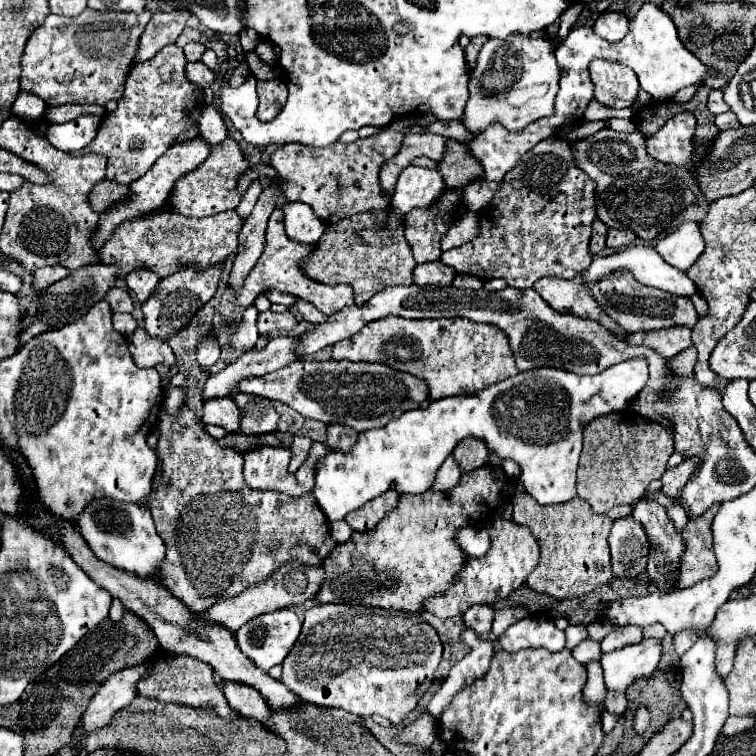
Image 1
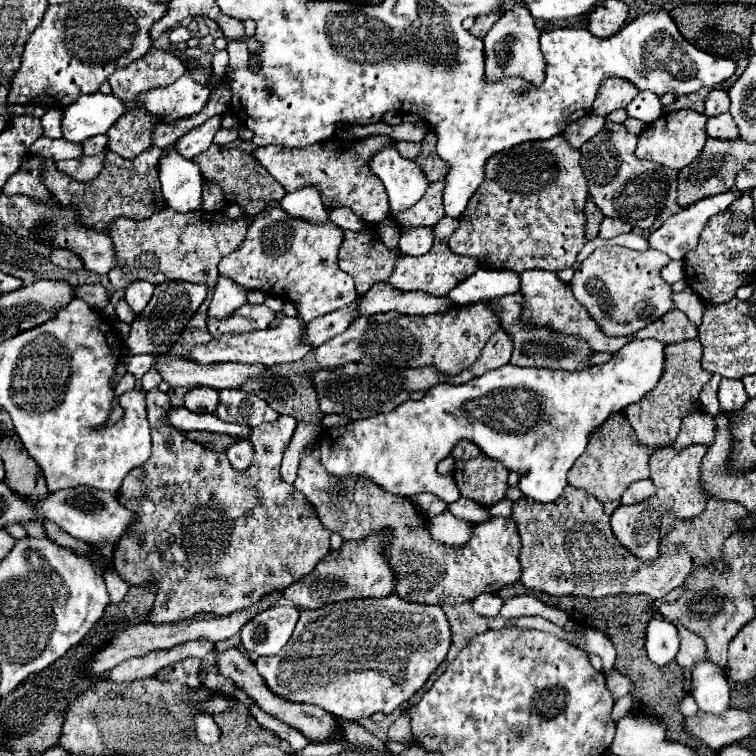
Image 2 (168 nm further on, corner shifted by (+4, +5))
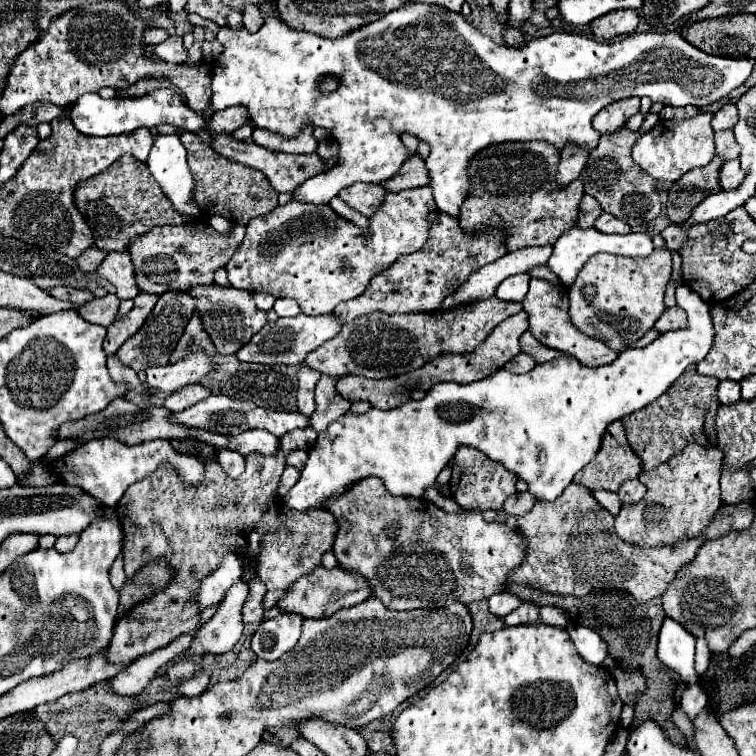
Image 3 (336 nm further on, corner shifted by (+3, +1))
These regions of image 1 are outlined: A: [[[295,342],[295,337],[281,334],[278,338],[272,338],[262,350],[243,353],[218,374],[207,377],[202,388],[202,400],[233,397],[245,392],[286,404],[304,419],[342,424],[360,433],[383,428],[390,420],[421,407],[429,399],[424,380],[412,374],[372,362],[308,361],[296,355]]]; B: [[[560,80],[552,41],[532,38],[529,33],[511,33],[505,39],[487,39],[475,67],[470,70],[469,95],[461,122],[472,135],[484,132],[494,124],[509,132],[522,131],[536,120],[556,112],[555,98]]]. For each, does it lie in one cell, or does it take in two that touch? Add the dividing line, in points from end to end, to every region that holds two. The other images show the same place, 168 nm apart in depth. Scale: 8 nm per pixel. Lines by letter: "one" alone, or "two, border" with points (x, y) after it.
A: two, border (299, 359), (295, 359), (264, 375), (244, 379), (237, 386), (239, 391)
B: one

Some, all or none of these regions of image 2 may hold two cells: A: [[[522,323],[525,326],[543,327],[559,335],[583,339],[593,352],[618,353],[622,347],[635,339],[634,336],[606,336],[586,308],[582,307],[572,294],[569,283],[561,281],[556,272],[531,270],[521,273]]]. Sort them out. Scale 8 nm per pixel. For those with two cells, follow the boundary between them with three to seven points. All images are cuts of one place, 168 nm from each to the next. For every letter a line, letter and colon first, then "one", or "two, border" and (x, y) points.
A: one

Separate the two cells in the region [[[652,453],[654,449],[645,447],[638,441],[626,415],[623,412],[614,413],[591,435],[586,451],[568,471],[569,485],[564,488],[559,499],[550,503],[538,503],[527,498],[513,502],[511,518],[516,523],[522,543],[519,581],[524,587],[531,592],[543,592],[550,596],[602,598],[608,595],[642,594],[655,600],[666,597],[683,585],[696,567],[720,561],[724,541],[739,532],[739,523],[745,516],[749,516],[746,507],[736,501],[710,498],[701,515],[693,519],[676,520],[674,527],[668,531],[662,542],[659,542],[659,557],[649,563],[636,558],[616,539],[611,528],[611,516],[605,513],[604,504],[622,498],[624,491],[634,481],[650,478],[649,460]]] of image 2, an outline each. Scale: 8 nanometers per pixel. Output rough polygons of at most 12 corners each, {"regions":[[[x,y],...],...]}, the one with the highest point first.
{"regions":[[[614,413],[591,435],[568,483],[603,504],[650,478],[654,449]],[[567,485],[513,502],[520,583],[662,599],[718,563],[749,516],[710,498],[641,561],[604,504]]]}

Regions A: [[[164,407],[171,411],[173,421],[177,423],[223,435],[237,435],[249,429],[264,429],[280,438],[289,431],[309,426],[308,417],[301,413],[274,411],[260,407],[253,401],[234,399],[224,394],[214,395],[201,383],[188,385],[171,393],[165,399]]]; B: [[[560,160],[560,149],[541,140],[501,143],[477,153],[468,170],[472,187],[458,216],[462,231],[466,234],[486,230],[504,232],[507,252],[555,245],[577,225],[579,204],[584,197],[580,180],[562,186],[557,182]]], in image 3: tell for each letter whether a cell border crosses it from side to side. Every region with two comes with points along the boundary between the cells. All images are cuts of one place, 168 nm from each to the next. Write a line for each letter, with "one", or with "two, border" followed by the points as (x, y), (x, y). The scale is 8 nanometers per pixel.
A: two, border (212, 394), (192, 405), (172, 414)
B: one

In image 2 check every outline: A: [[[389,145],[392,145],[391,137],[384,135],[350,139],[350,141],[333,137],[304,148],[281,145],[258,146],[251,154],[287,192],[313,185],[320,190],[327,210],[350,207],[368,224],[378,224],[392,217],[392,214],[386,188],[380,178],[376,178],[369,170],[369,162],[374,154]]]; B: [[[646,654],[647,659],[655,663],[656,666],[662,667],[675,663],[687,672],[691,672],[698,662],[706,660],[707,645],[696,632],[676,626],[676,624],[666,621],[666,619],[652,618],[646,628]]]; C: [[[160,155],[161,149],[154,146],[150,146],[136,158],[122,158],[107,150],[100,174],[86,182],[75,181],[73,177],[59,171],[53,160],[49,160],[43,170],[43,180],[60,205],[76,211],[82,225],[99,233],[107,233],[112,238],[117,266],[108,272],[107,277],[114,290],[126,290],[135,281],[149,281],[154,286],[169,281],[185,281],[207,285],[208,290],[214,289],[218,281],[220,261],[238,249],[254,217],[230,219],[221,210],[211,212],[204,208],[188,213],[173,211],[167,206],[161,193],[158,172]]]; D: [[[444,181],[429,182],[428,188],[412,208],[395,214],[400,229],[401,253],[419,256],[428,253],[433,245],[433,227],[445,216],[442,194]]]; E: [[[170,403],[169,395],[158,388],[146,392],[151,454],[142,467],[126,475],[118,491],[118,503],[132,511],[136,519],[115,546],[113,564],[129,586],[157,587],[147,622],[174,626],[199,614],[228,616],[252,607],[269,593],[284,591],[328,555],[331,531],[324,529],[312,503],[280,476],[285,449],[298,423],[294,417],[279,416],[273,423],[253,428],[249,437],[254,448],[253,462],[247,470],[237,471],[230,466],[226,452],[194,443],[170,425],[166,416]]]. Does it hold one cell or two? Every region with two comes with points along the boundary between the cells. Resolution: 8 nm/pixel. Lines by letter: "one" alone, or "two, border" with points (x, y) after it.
A: one
B: two, border (677, 626), (680, 640), (679, 649), (674, 659), (675, 662)
C: two, border (166, 206), (141, 220), (121, 216), (109, 227), (107, 232)
D: two, border (432, 228), (429, 226), (416, 226), (401, 232)
E: one

